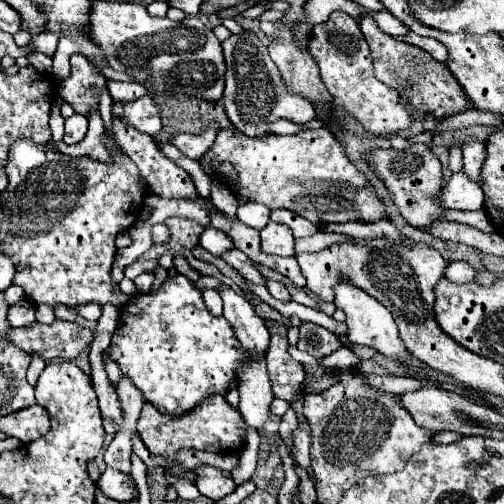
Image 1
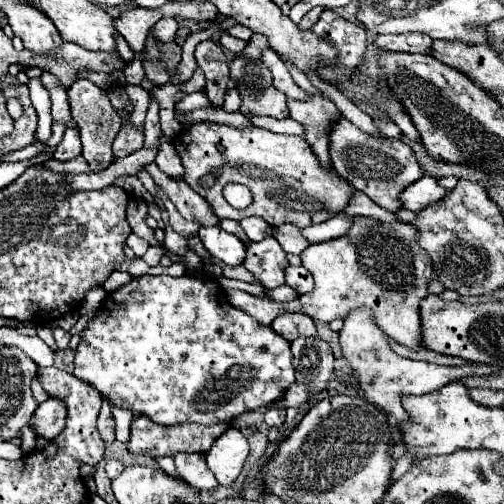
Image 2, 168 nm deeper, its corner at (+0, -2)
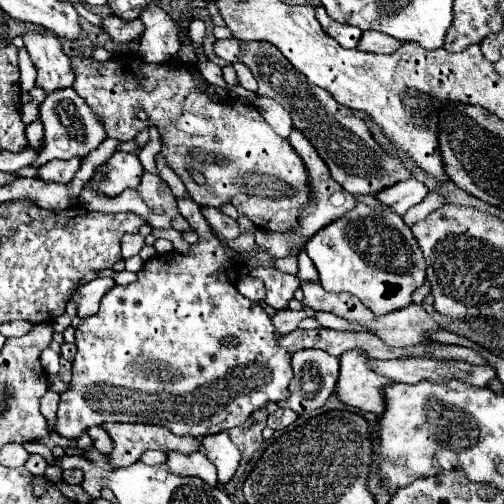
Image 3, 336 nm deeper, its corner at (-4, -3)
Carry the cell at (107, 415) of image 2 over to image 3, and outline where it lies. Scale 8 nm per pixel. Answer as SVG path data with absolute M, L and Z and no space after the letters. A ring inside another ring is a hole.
M92 426L92 428L86 430L86 434L92 438L92 444L94 444L94 448L96 448L100 454L104 454L104 456L110 454L110 450L112 450L112 440L110 440L108 434L104 432L104 428Z

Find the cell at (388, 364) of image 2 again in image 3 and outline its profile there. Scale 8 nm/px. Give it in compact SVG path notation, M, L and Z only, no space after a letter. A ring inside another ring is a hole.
M352 350L340 356L340 378L336 384L338 400L346 406L380 416L384 412L384 386L390 378L368 370L368 356Z

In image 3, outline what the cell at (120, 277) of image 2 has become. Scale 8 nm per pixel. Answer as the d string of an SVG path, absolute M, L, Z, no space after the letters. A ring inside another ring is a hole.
M94 278L92 282L80 286L76 294L72 296L72 302L76 304L76 314L78 318L94 316L98 312L98 304L102 296L114 286L112 278Z

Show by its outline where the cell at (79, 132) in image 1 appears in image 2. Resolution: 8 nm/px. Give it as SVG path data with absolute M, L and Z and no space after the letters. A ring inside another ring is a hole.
M68 127L64 131L64 137L62 141L58 143L56 151L54 151L54 157L60 159L60 161L68 161L68 159L74 159L80 155L80 131L76 127Z

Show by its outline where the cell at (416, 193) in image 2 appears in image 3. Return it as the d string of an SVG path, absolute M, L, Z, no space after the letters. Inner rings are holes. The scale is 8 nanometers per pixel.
M410 178L404 182L396 182L396 186L388 186L386 190L380 190L378 194L374 194L374 198L390 206L396 214L404 216L406 210L420 204L426 194L428 194L428 188L422 182Z

